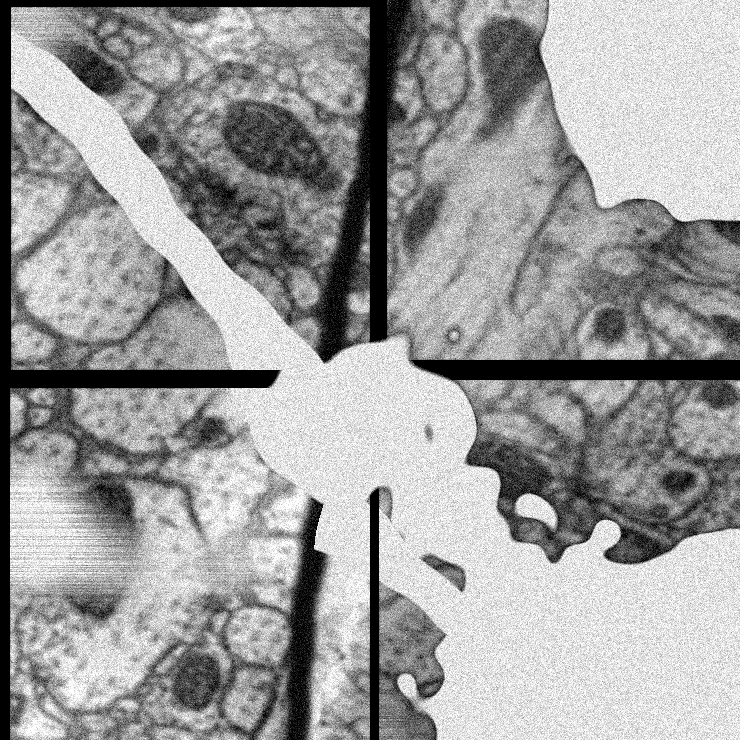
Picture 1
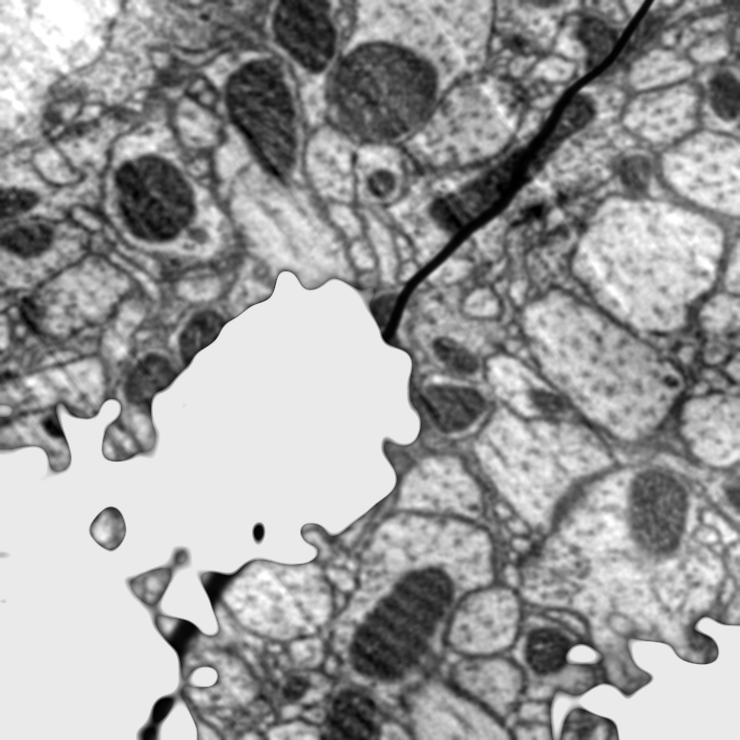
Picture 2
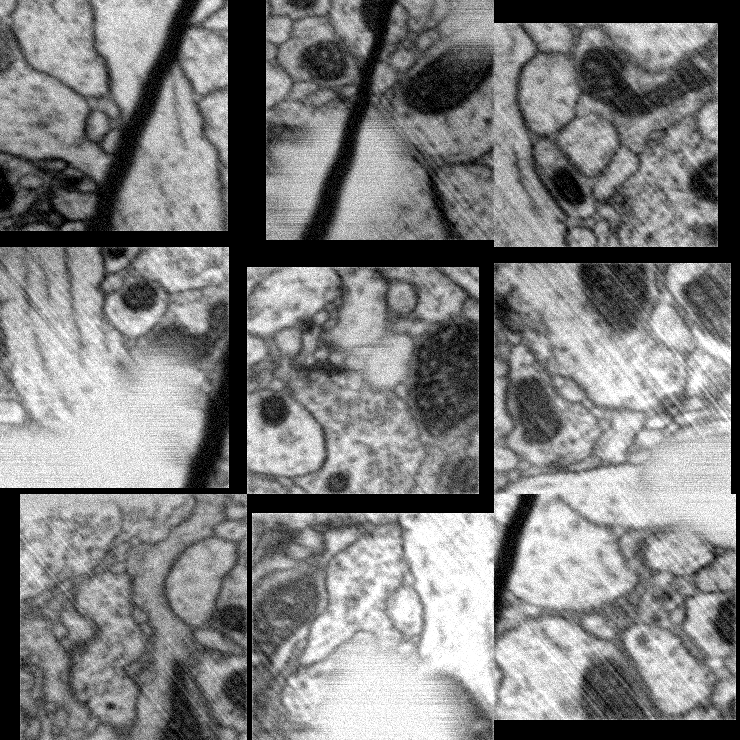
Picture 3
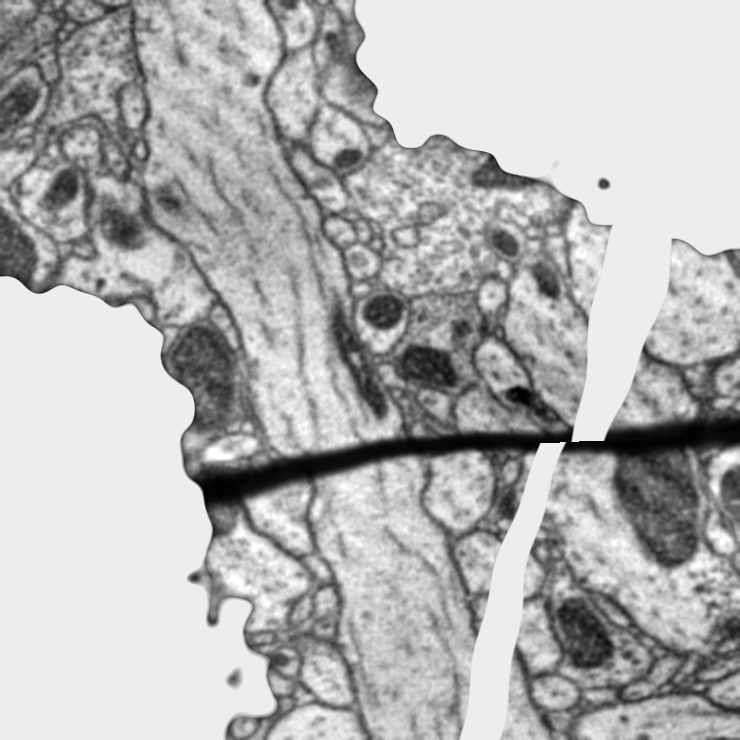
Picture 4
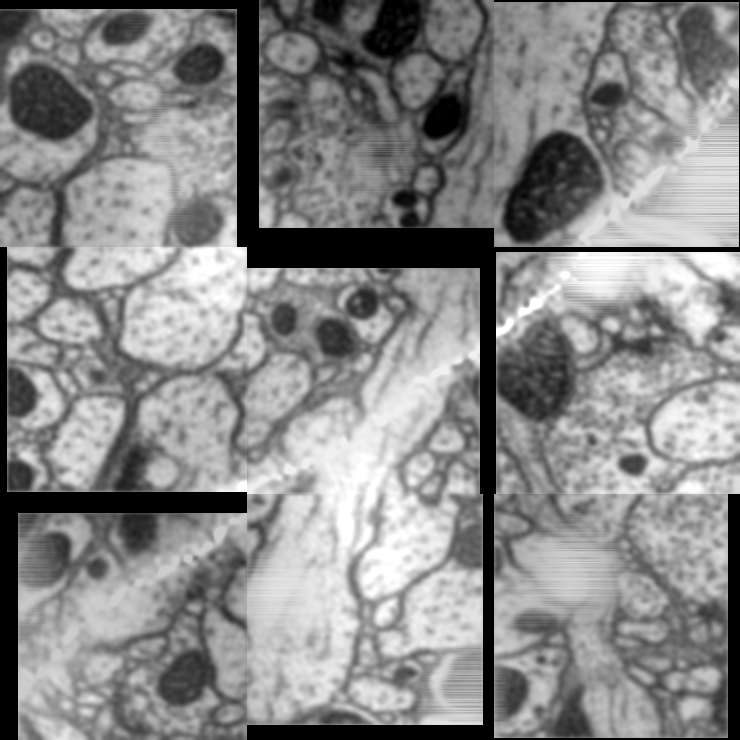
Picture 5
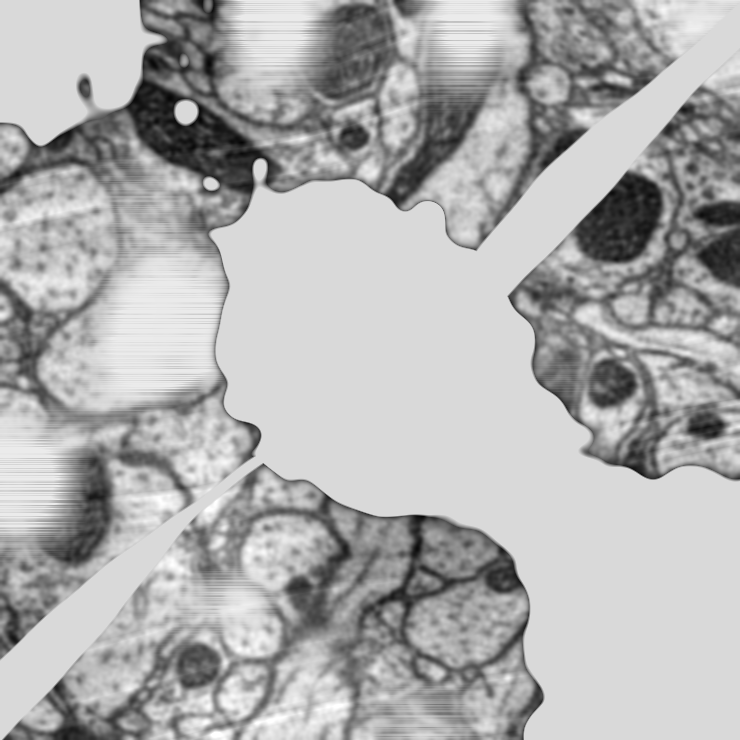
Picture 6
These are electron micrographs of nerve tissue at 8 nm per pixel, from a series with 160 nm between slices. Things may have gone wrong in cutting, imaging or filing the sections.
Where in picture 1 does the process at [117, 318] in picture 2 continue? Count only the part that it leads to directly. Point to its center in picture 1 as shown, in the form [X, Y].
[624, 263]

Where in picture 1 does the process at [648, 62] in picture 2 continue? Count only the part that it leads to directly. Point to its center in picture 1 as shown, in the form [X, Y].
[159, 66]

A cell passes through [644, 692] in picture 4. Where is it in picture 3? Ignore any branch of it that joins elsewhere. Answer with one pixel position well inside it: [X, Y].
[612, 446]

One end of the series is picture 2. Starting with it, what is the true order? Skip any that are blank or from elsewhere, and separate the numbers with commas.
2, 6, 1, 4, 3, 5

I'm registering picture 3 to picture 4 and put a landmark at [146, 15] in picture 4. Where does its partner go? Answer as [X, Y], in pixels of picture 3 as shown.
[426, 530]

